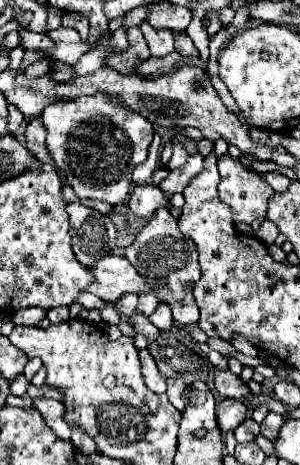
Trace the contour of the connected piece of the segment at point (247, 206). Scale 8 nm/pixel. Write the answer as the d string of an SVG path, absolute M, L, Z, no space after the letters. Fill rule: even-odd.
M228 153L218 157L218 171L222 177L218 195L220 201L232 211L232 223L250 225L256 219L264 219L268 199L274 195L274 189L260 175L250 173Z

